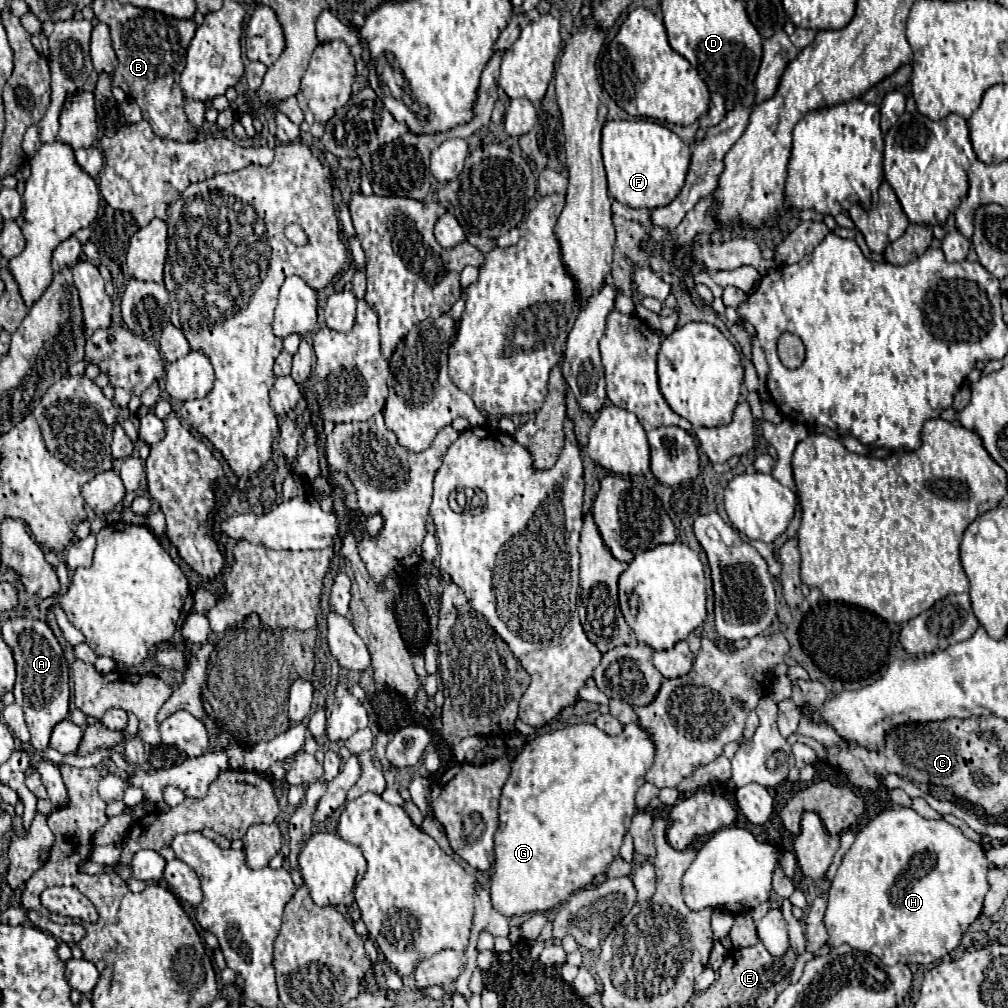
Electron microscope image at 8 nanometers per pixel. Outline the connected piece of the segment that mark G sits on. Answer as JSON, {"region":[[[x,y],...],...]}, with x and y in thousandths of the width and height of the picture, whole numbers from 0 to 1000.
{"region":[[[633,716],[621,718],[619,724],[615,728],[611,728],[611,730],[603,730],[601,726],[597,726],[595,722],[591,722],[589,718],[571,718],[571,720],[565,720],[565,722],[534,728],[530,734],[526,734],[520,740],[520,744],[510,752],[508,764],[506,764],[506,772],[502,774],[502,778],[498,782],[498,790],[496,790],[496,804],[494,804],[494,808],[496,808],[496,819],[494,819],[494,825],[490,829],[492,865],[490,865],[488,873],[486,873],[488,899],[496,907],[500,907],[500,909],[510,909],[510,907],[520,907],[520,905],[542,905],[542,903],[554,899],[556,895],[560,895],[569,883],[575,883],[575,881],[587,877],[587,873],[593,867],[597,867],[607,853],[615,851],[613,843],[615,843],[617,831],[619,831],[619,827],[625,821],[627,810],[631,808],[629,790],[631,790],[633,782],[641,776],[639,768],[647,760],[649,748],[651,748],[651,738],[647,734],[647,728],[641,722],[637,722]]]}

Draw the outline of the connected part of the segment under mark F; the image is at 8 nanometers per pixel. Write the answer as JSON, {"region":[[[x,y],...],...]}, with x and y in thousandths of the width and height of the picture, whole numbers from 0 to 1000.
{"region":[[[605,119],[597,129],[597,155],[603,175],[603,190],[619,204],[625,206],[653,206],[665,202],[675,187],[685,163],[685,147],[663,127],[645,119]]]}

